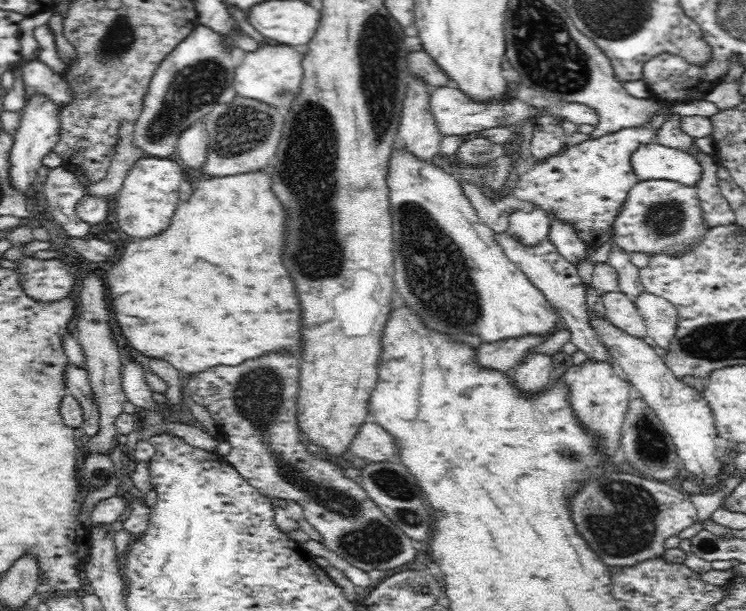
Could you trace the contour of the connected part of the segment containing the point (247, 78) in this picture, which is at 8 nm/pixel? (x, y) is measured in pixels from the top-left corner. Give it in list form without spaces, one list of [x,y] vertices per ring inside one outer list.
[[[267,41],[255,51],[247,52],[242,63],[234,69],[234,89],[238,96],[257,99],[266,105],[290,106],[299,94],[302,81],[301,49]]]

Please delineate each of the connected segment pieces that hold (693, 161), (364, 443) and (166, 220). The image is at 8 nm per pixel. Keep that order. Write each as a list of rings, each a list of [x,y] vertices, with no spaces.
[[[656,143],[641,145],[631,157],[639,180],[664,179],[695,187],[702,178],[702,167],[694,150],[680,150]]]
[[[364,422],[349,442],[347,450],[358,459],[377,463],[396,459],[396,448],[393,435],[385,428],[378,423]]]
[[[155,157],[138,159],[128,171],[120,190],[116,192],[114,214],[121,234],[147,239],[164,232],[170,226],[180,202],[180,183],[188,177],[176,161]]]

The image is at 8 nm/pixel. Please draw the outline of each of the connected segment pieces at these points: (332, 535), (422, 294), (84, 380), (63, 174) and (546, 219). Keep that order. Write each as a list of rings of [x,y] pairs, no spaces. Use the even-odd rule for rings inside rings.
[[[270,352],[270,354],[264,354],[256,360],[248,360],[248,362],[242,362],[238,366],[213,366],[211,369],[203,370],[202,372],[185,376],[183,385],[183,392],[190,396],[192,401],[197,405],[206,408],[212,417],[212,420],[216,423],[220,434],[228,436],[227,442],[230,442],[230,452],[223,456],[224,460],[230,462],[236,472],[240,474],[248,484],[258,489],[263,495],[268,496],[275,501],[284,499],[287,502],[296,502],[300,508],[302,508],[302,518],[306,519],[306,522],[310,526],[314,527],[318,534],[323,538],[323,544],[330,549],[330,551],[336,553],[345,562],[350,563],[352,566],[369,573],[371,570],[393,570],[398,566],[403,566],[407,562],[416,558],[416,547],[412,545],[412,539],[402,532],[385,514],[384,511],[368,496],[368,493],[364,490],[361,484],[356,484],[356,480],[346,478],[344,475],[344,469],[340,468],[338,464],[322,458],[320,454],[312,454],[312,452],[306,452],[306,443],[304,443],[305,437],[299,433],[297,424],[297,394],[298,394],[298,374],[300,374],[300,360],[290,354],[290,352]]]
[[[396,147],[387,176],[394,242],[394,282],[404,304],[420,316],[426,328],[462,338],[468,332],[482,342],[493,343],[518,337],[549,338],[558,330],[561,316],[546,295],[514,264],[498,246],[494,231],[476,215],[458,179],[444,169],[424,162]]]
[[[71,363],[65,370],[66,392],[80,403],[83,412],[82,430],[86,432],[85,437],[94,436],[98,432],[98,413],[92,389],[88,384],[88,373],[86,369],[80,369]]]
[[[60,166],[48,169],[48,176],[44,185],[36,185],[44,192],[46,212],[52,220],[56,220],[66,234],[76,238],[90,237],[90,226],[80,220],[76,213],[76,204],[84,196],[83,185],[73,172]]]
[[[540,206],[532,212],[514,209],[514,212],[508,216],[506,231],[522,244],[538,244],[540,240],[548,237],[551,220],[548,212]]]

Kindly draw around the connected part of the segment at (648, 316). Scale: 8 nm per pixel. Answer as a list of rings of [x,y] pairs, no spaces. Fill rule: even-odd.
[[[642,293],[634,305],[644,319],[646,335],[656,346],[668,349],[677,331],[676,310],[666,299],[650,293]]]

